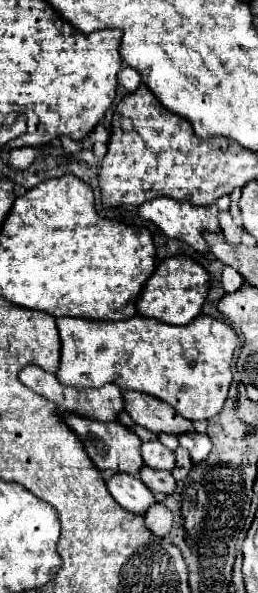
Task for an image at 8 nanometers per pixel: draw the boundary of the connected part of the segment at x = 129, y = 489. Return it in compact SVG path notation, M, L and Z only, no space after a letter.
M118 473L118 477L108 477L106 487L120 507L136 515L142 515L152 503L156 503L150 489L134 475L126 477L126 473Z

